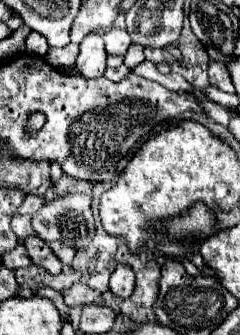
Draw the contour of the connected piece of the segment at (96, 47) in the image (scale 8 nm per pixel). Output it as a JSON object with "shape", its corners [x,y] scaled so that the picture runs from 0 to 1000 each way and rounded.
{"shape":[[[379,101],[338,125],[338,155],[321,173],[321,203],[354,233],[404,233],[438,215],[438,125],[413,101]]]}

